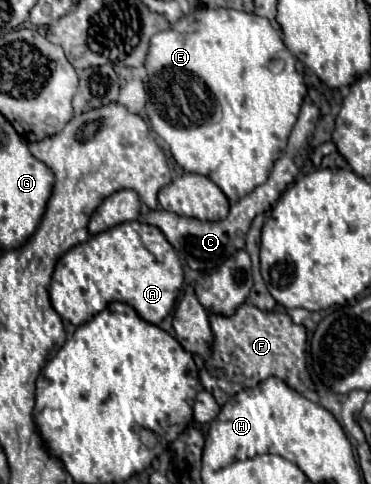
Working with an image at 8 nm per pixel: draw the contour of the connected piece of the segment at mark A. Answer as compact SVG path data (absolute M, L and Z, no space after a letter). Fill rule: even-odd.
M122 222L70 248L56 264L49 286L54 310L80 326L106 308L108 302L128 302L146 322L160 324L174 308L184 286L184 270L166 236L150 224Z

